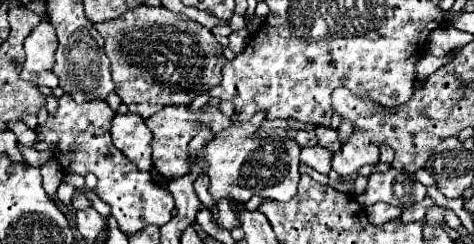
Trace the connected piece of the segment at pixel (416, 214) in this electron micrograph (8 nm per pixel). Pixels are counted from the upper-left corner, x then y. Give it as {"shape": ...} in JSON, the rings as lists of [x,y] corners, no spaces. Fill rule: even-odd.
{"shape":[[[427,195],[423,201],[415,203],[415,205],[411,207],[411,211],[405,211],[405,213],[403,213],[403,221],[405,221],[405,223],[409,223],[409,221],[423,221],[429,205],[433,207],[435,203],[433,203],[433,199]]]}

